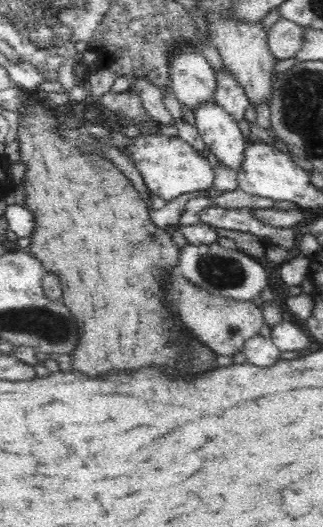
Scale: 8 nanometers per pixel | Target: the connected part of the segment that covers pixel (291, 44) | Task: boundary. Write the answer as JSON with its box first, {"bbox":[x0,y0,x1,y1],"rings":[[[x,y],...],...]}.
{"bbox":[268,17,303,62],"rings":[[[285,17],[279,18],[268,31],[268,45],[277,62],[295,57],[301,50],[303,27]]]}

